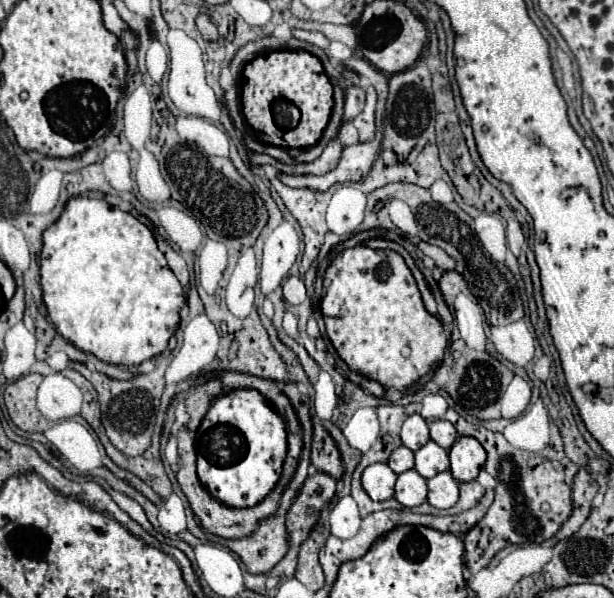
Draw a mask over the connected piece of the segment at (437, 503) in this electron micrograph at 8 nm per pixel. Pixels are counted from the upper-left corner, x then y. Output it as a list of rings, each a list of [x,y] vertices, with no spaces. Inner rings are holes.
[[[439,472],[427,480],[429,486],[429,504],[435,508],[451,508],[459,500],[459,482],[451,472]]]

